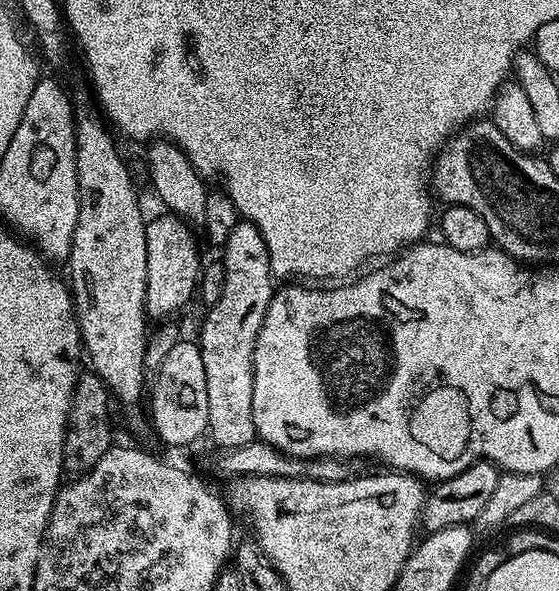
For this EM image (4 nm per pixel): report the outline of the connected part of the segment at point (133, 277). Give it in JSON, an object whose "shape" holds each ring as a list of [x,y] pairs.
{"shape":[[[75,105],[73,109],[78,215],[70,245],[68,285],[74,295],[74,316],[78,319],[78,331],[82,333],[89,369],[102,379],[103,387],[117,401],[119,398],[124,405],[134,406],[142,398],[142,384],[148,380],[144,364],[148,339],[147,219],[142,218],[134,182],[106,128],[103,115],[90,106]]]}

